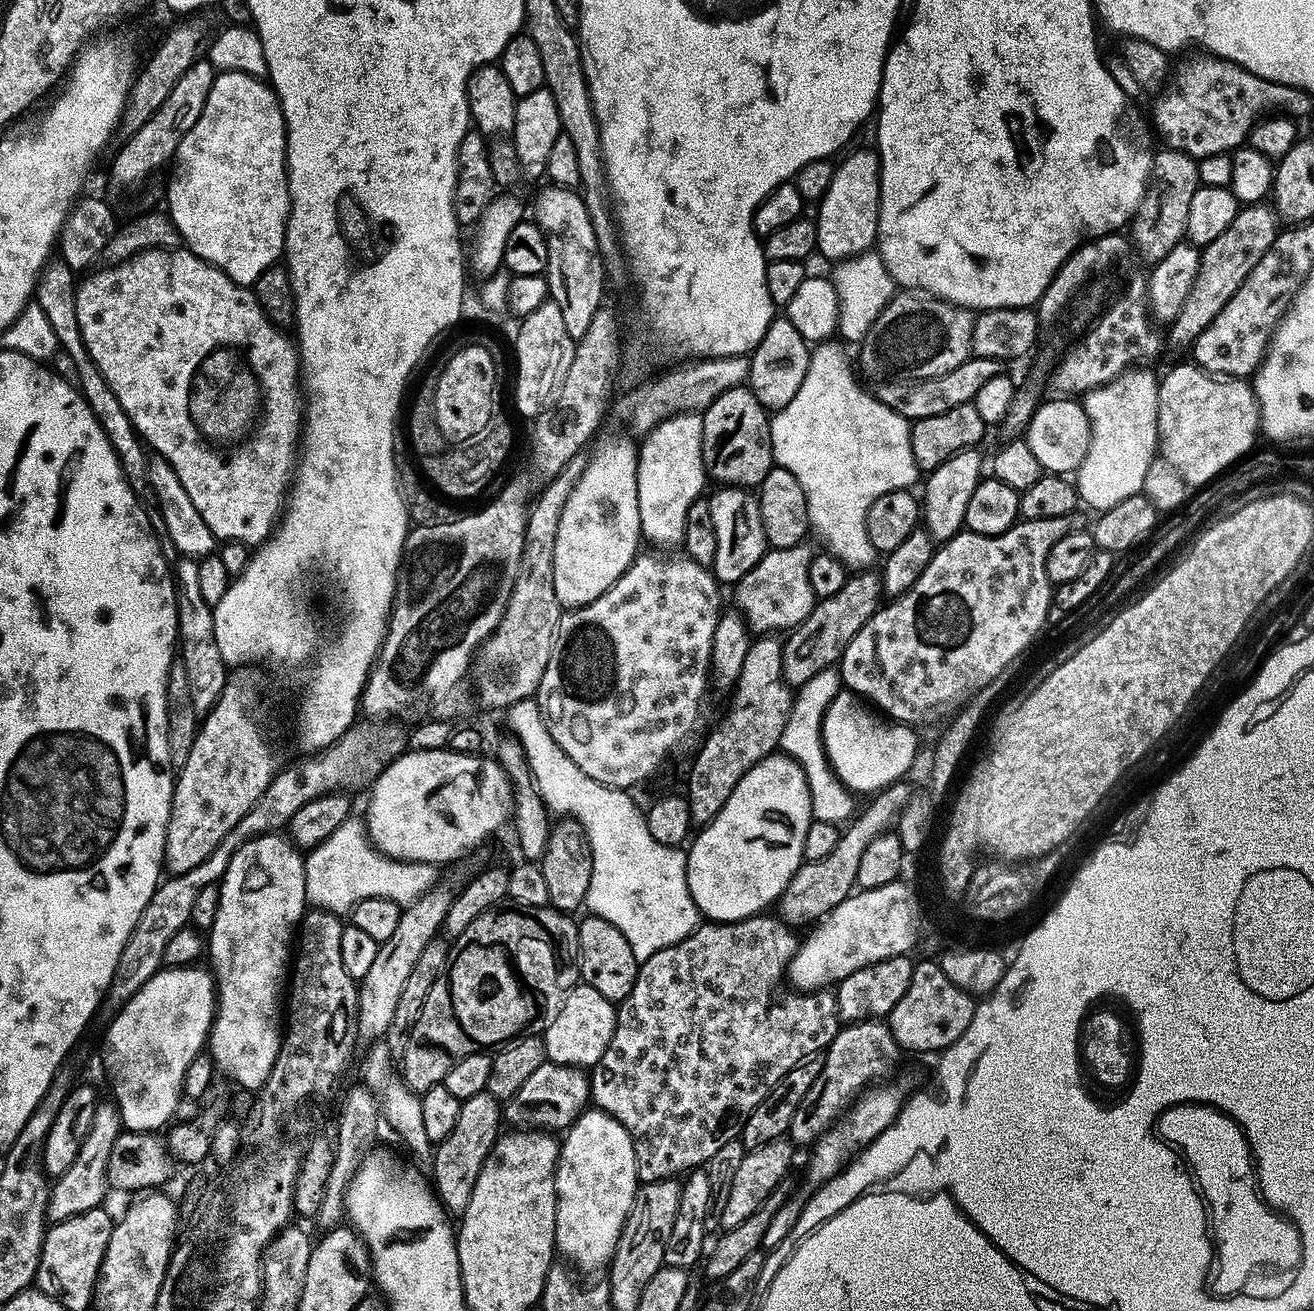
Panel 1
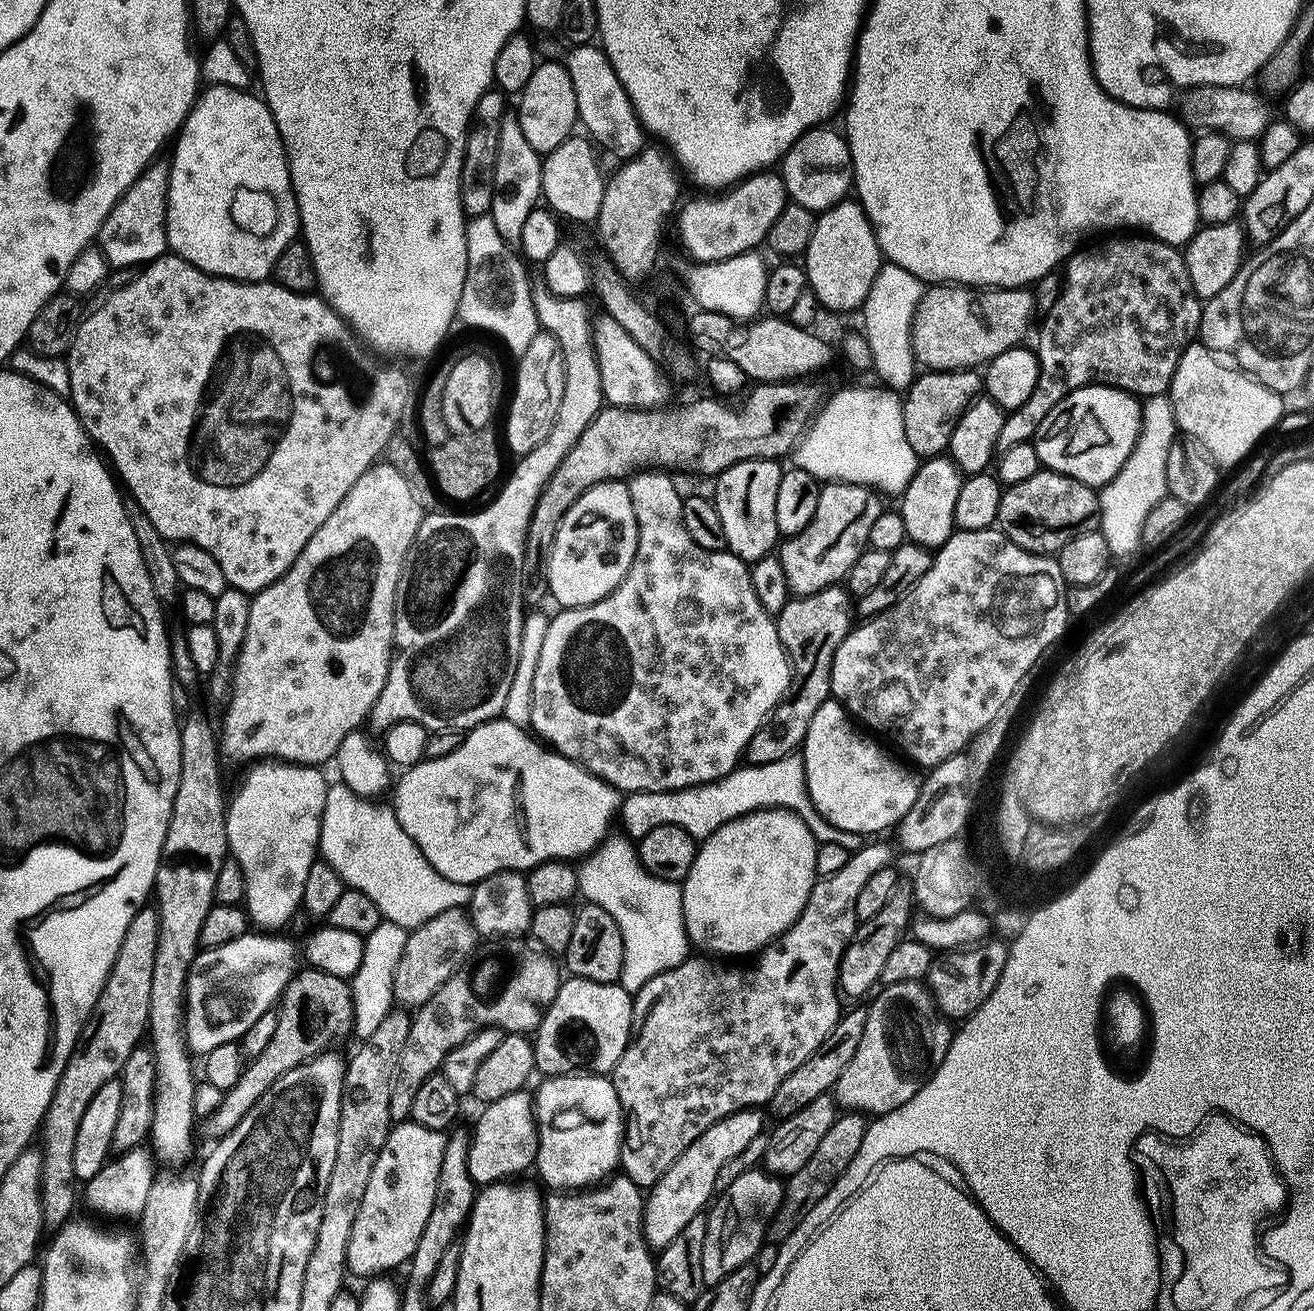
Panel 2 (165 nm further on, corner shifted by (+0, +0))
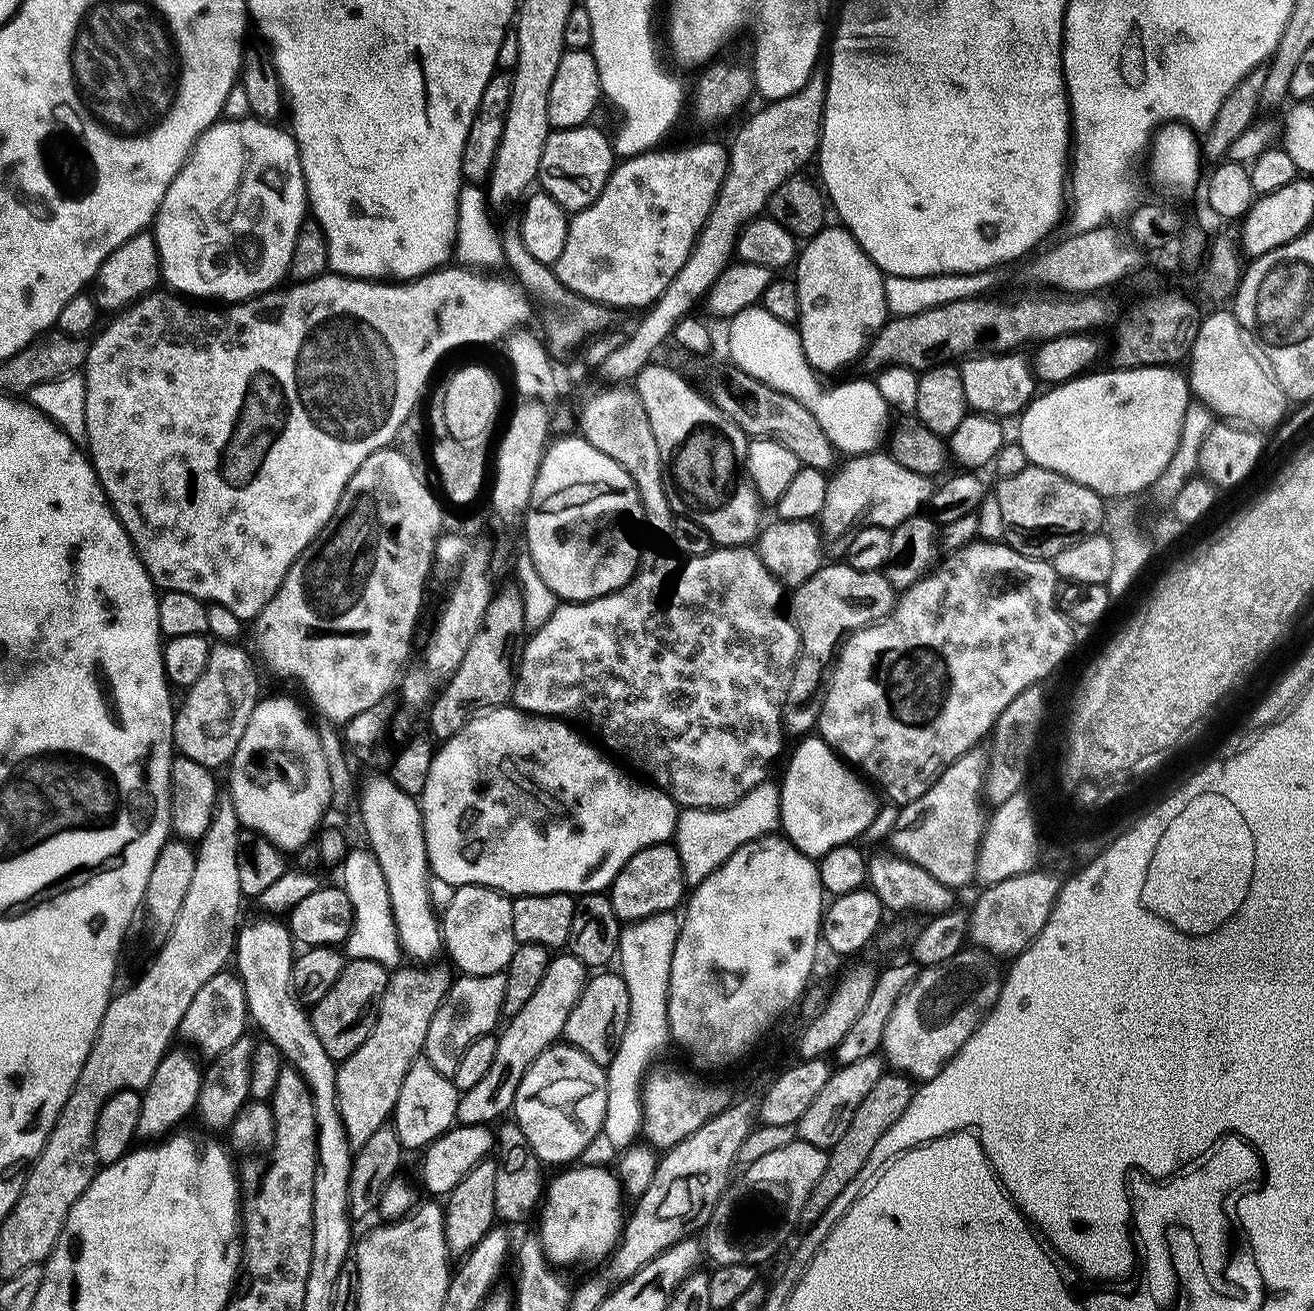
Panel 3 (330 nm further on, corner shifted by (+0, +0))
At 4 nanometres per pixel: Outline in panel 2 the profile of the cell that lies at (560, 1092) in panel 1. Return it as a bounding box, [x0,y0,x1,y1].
[470,1090,539,1188]

